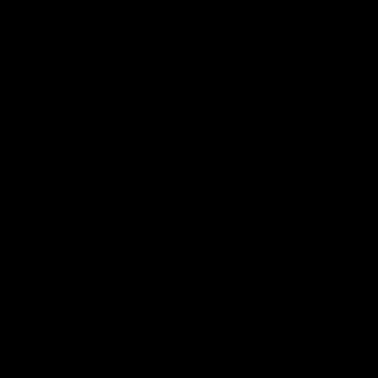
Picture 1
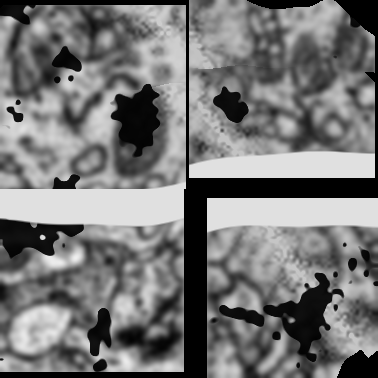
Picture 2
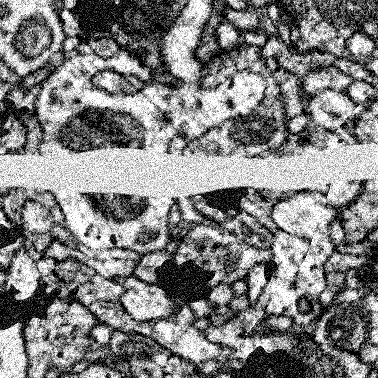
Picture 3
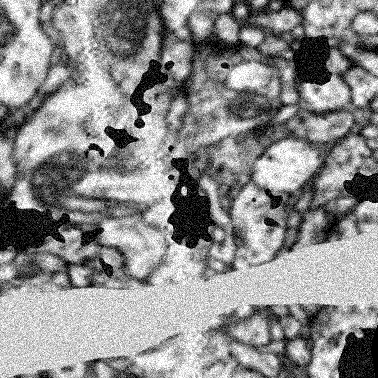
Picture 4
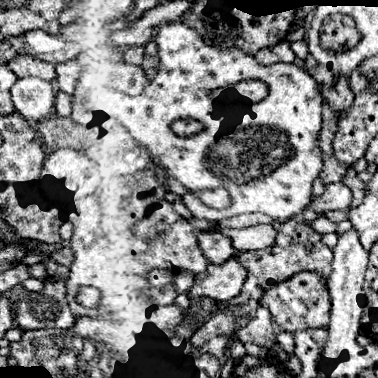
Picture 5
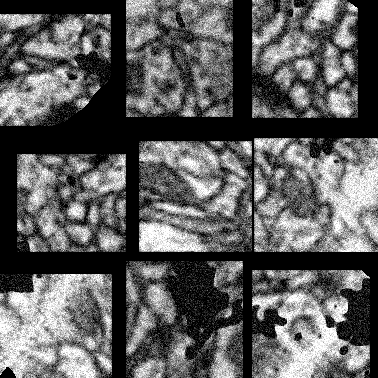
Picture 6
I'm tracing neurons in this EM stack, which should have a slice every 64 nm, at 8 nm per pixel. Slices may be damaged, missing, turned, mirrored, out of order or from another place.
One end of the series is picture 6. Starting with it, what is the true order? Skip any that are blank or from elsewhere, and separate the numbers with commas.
6, 4, 3, 5, 2

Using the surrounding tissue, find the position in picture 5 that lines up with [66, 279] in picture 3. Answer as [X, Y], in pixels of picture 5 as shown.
[304, 249]

